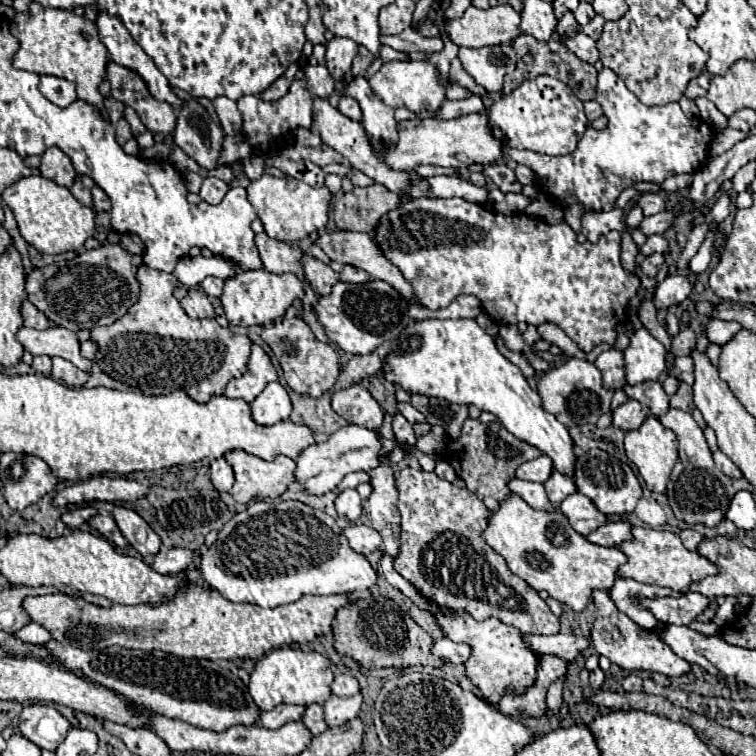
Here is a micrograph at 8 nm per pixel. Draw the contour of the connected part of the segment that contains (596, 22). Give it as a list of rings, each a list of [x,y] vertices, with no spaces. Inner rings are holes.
[[[595,15],[591,21],[589,21],[589,25],[585,25],[581,31],[585,33],[585,35],[589,35],[591,39],[599,39],[601,37],[601,33],[603,33],[603,25],[605,25],[605,19],[603,17],[599,17],[599,15]]]

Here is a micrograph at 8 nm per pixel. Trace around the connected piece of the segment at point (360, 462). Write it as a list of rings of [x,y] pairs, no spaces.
[[[345,425],[339,431],[335,431],[327,441],[315,443],[299,455],[295,477],[307,493],[323,495],[327,491],[333,491],[347,473],[361,471],[361,469],[363,471],[375,469],[375,465],[379,465],[383,457],[389,457],[389,453],[395,447],[403,447],[403,451],[409,453],[409,447],[397,439],[385,439],[377,431],[371,431],[359,425]]]

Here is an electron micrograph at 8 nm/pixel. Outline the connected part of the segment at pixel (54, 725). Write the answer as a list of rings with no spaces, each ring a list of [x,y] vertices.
[[[35,703],[23,707],[17,731],[39,749],[55,751],[69,731],[69,721],[55,707]]]

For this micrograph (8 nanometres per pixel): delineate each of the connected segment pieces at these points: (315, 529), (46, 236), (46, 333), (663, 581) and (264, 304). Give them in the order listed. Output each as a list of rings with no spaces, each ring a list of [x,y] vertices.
[[[279,499],[279,501],[273,501],[273,503],[269,503],[269,501],[251,501],[245,511],[235,513],[235,515],[227,521],[227,525],[219,531],[219,539],[201,555],[201,573],[203,573],[205,581],[207,581],[211,587],[215,587],[225,599],[235,601],[235,603],[243,603],[243,601],[245,601],[245,603],[255,603],[255,605],[261,605],[261,607],[279,607],[279,605],[285,605],[285,603],[293,603],[293,601],[297,601],[301,595],[337,595],[337,593],[365,591],[365,589],[371,589],[371,587],[377,583],[377,571],[371,567],[371,563],[365,559],[365,555],[355,553],[355,551],[349,547],[349,543],[347,543],[343,531],[337,527],[337,523],[335,523],[333,517],[329,517],[327,513],[317,511],[317,509],[313,509],[313,507],[309,507],[309,505],[301,503],[301,501],[281,501],[281,499]]]
[[[41,175],[19,179],[11,187],[7,187],[1,197],[11,207],[17,219],[21,237],[41,253],[77,251],[95,233],[93,209],[75,201],[75,197],[67,187],[61,187],[55,181],[45,179]]]
[[[21,327],[17,331],[17,339],[27,351],[31,351],[31,355],[49,355],[49,357],[59,355],[83,371],[89,371],[91,367],[91,361],[81,357],[79,341],[75,333],[71,333],[69,329],[49,327],[39,331],[39,329]]]
[[[631,527],[631,541],[617,545],[627,555],[627,563],[619,567],[621,579],[635,579],[641,583],[653,583],[659,587],[669,587],[673,591],[685,593],[693,581],[701,581],[707,575],[715,575],[717,567],[701,557],[697,551],[683,547],[681,539],[671,531],[659,531],[651,527]]]
[[[255,269],[255,271],[239,271],[237,277],[227,279],[223,287],[221,305],[225,309],[229,325],[269,325],[271,321],[279,319],[285,315],[289,305],[297,301],[303,295],[303,283],[293,275],[275,275],[265,269]]]

